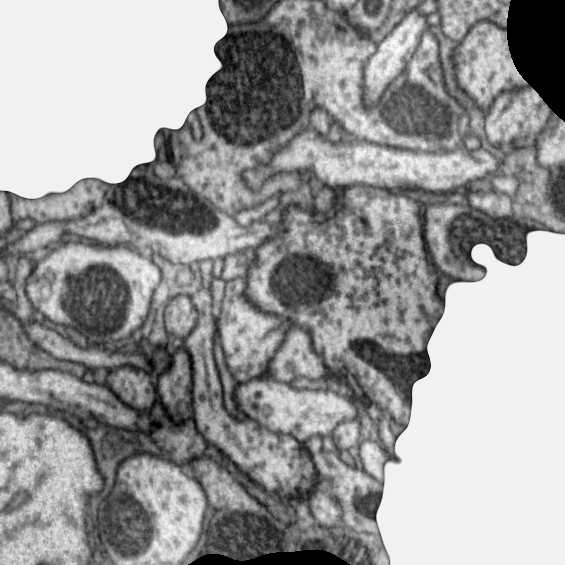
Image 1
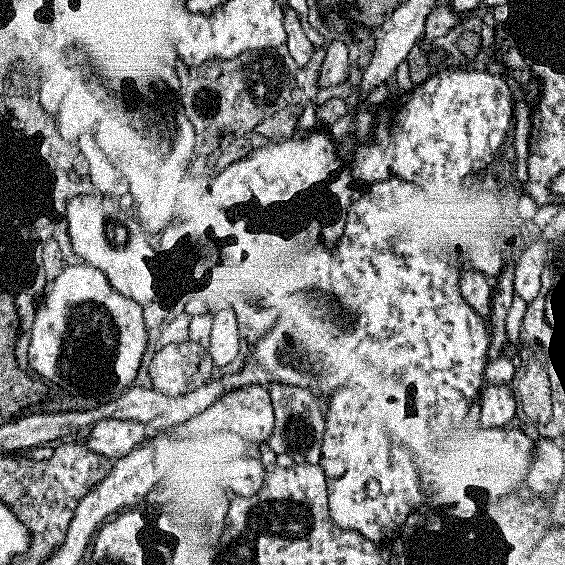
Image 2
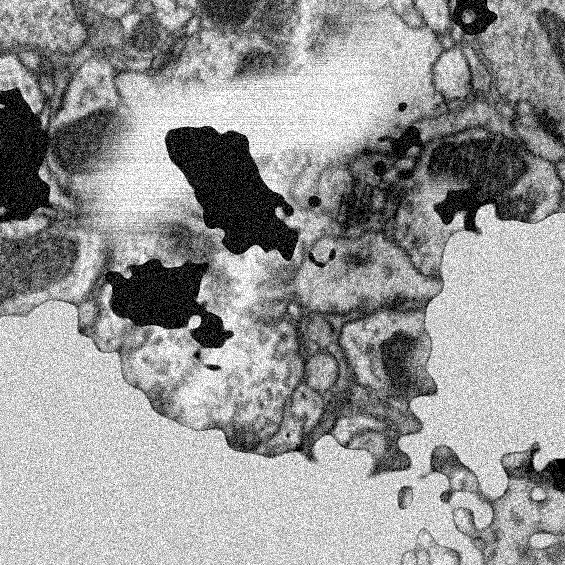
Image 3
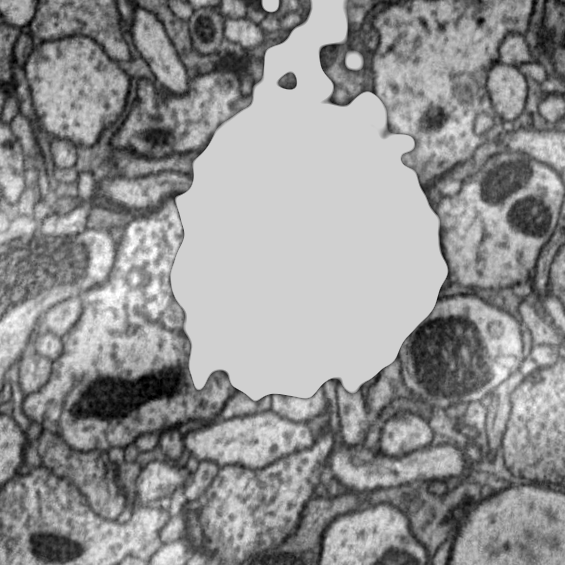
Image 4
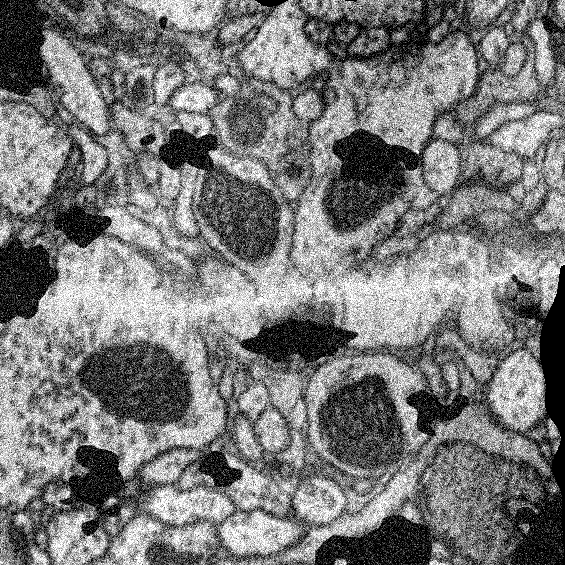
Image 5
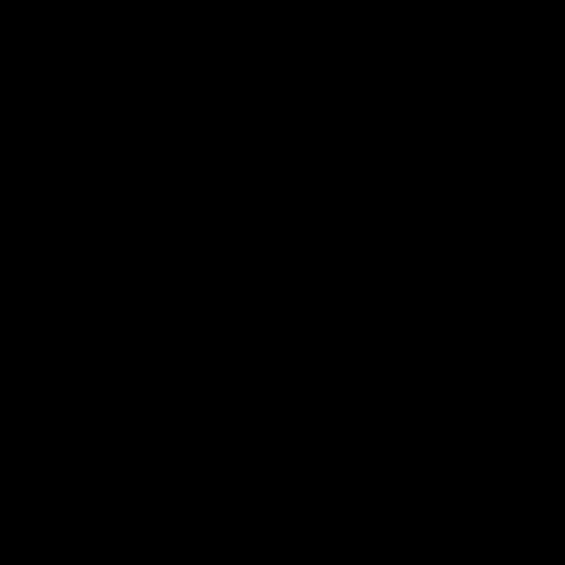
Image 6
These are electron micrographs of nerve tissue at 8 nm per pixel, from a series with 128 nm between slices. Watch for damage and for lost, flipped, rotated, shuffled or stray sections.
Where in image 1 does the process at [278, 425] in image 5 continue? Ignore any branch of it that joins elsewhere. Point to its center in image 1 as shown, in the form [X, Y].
[181, 317]

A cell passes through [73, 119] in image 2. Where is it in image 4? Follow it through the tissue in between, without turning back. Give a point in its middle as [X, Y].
[506, 85]

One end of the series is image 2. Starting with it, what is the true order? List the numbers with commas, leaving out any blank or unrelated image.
2, 5, 4, 1, 3

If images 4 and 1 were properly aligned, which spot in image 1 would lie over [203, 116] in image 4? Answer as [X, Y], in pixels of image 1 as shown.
[357, 82]

